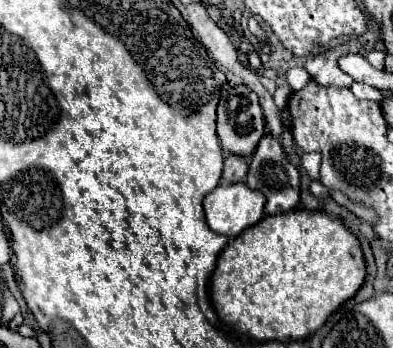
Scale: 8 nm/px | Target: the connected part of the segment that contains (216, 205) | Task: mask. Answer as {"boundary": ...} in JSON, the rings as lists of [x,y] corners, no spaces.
{"boundary":[[[220,183],[204,199],[206,221],[212,231],[236,237],[250,225],[256,225],[264,217],[266,197],[258,189],[250,189],[242,183]]]}

